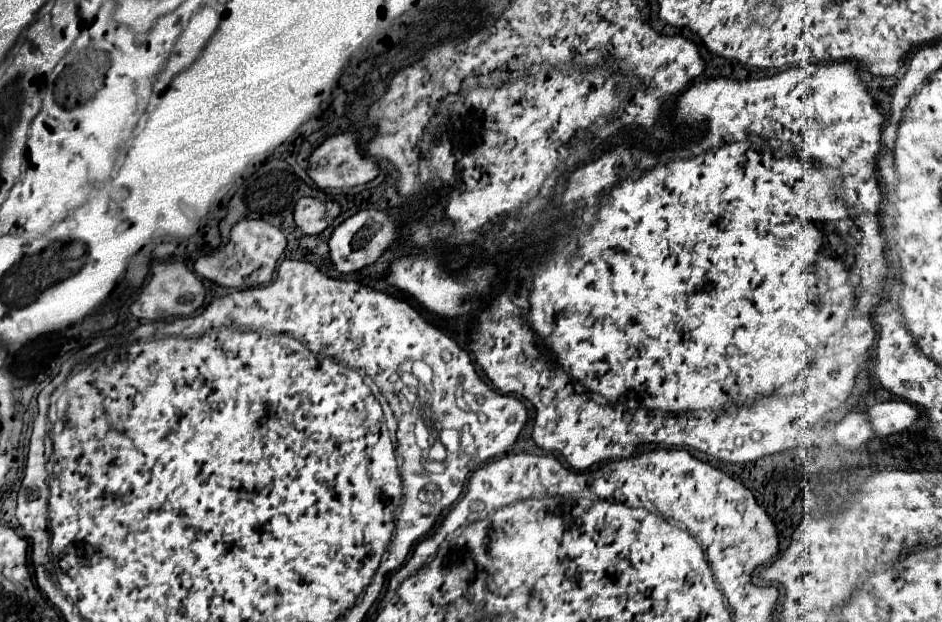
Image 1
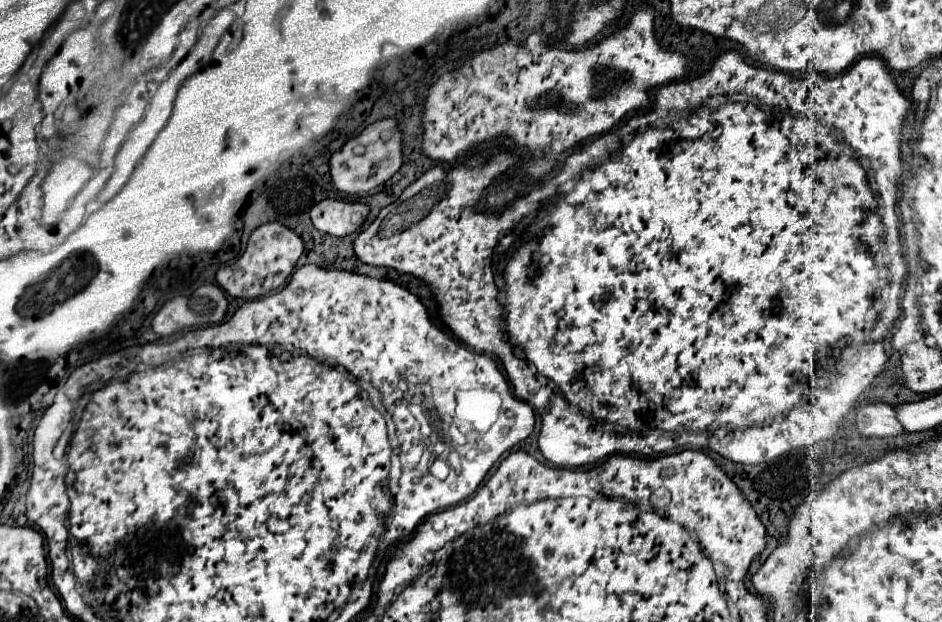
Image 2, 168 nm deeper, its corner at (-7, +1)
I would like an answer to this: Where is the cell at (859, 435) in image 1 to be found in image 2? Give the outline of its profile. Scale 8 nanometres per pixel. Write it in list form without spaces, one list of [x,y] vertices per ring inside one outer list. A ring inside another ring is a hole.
[[[868,404],[856,414],[856,430],[864,438],[886,438],[902,432],[894,408],[888,404]]]

